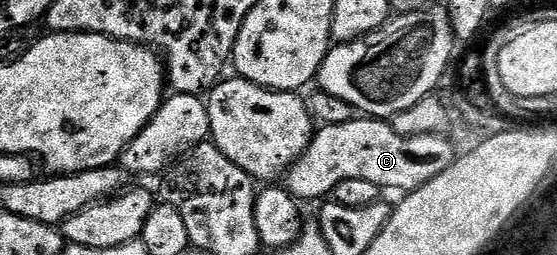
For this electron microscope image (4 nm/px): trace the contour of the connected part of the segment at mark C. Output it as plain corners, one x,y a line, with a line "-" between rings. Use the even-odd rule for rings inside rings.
355,117
346,124
322,125
315,130
306,152
285,172
284,186
299,201
325,200
340,181
352,181
355,177
372,181
372,185
383,189
399,187
402,193
409,193
456,162
454,147
444,136
442,133
401,135
389,122
373,117

